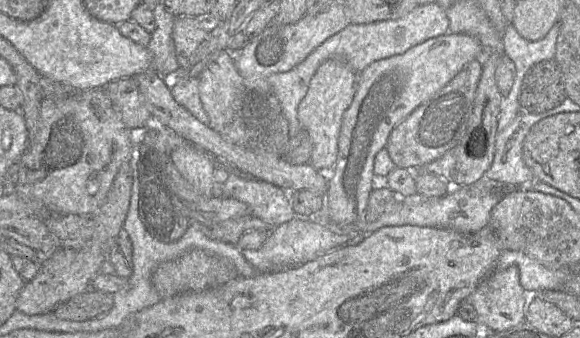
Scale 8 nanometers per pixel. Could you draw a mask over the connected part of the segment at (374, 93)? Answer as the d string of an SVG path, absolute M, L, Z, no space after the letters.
M447 33L445 35L428 39L425 42L410 48L403 54L375 61L371 63L369 66L367 66L361 73L359 73L355 95L350 106L342 116L342 124L338 139L338 155L334 164L333 175L328 180L327 191L325 193L326 216L329 219L329 221L337 224L351 224L359 220L363 220L363 215L367 207L368 199L370 193L373 190L375 157L381 149L386 147L388 138L392 130L403 120L405 120L416 108L421 106L432 96L434 96L440 89L446 86L469 62L471 62L474 59L481 58L482 55L483 47L477 38L462 33Z

